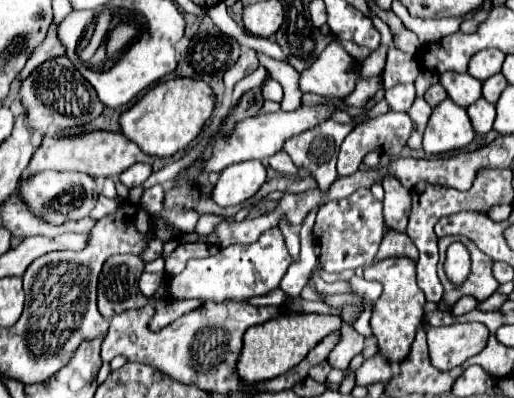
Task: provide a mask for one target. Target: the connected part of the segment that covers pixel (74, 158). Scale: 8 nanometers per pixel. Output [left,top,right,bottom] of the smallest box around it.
[25,130,151,178]

